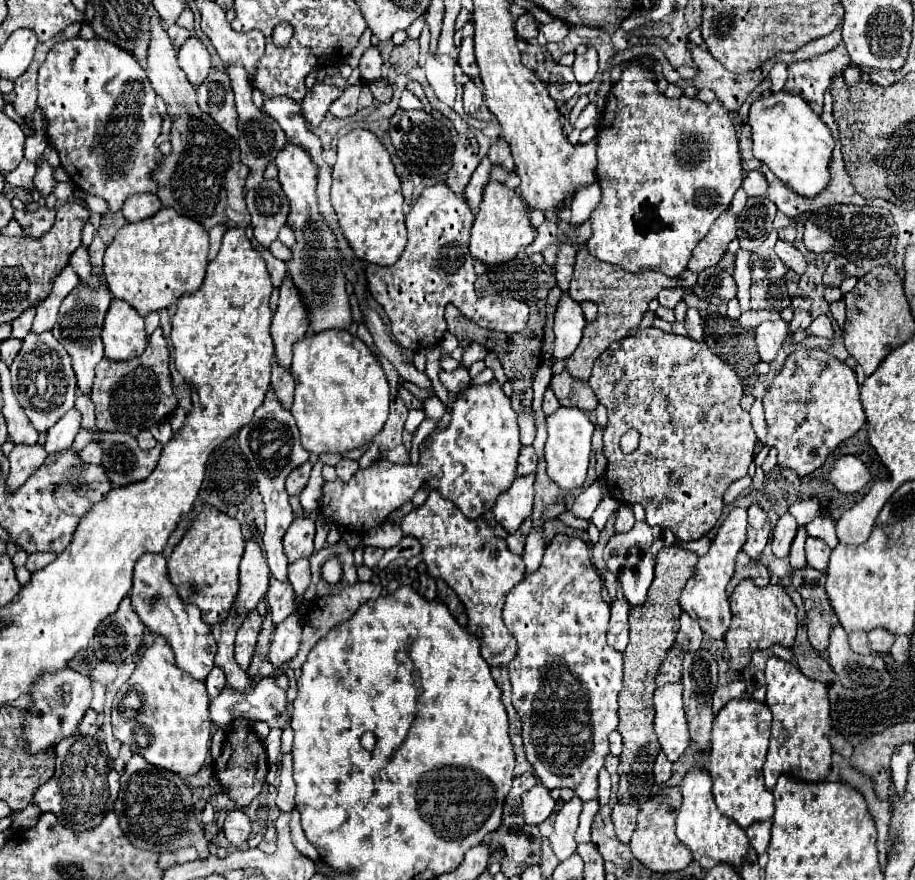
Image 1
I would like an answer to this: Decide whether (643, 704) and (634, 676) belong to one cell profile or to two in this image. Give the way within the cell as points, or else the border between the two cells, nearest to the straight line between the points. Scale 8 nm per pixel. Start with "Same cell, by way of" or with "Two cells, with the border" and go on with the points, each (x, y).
Same cell, by way of (634, 685)

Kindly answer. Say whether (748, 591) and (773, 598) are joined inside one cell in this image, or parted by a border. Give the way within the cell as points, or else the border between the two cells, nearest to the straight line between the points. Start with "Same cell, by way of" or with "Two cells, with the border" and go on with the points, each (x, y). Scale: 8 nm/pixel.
Same cell, by way of (760, 598)

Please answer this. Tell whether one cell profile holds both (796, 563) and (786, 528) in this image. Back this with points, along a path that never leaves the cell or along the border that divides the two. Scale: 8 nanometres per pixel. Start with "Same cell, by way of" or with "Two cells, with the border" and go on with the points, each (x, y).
Two cells, with the border (788, 556), (788, 554), (790, 553), (790, 548), (793, 539), (795, 538), (795, 535), (797, 534), (798, 528), (800, 526)

